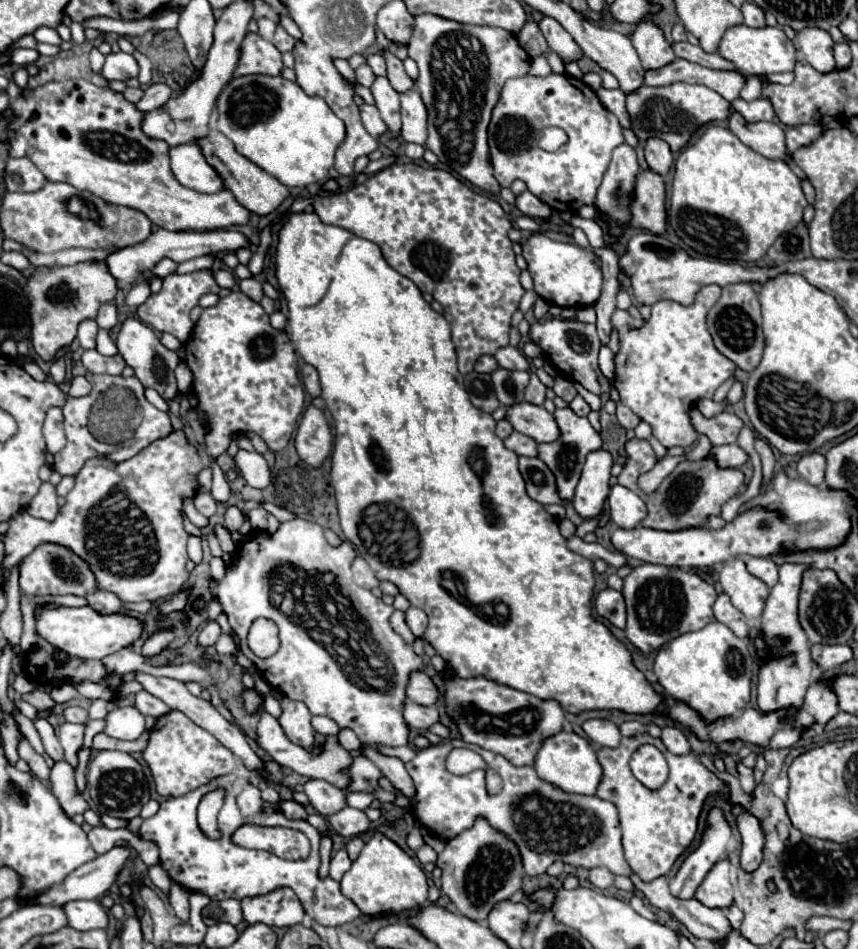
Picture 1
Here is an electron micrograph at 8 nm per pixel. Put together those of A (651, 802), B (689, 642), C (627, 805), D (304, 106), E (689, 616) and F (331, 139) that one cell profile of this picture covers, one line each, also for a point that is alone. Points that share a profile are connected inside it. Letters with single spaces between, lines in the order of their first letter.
A C
B
D F
E

